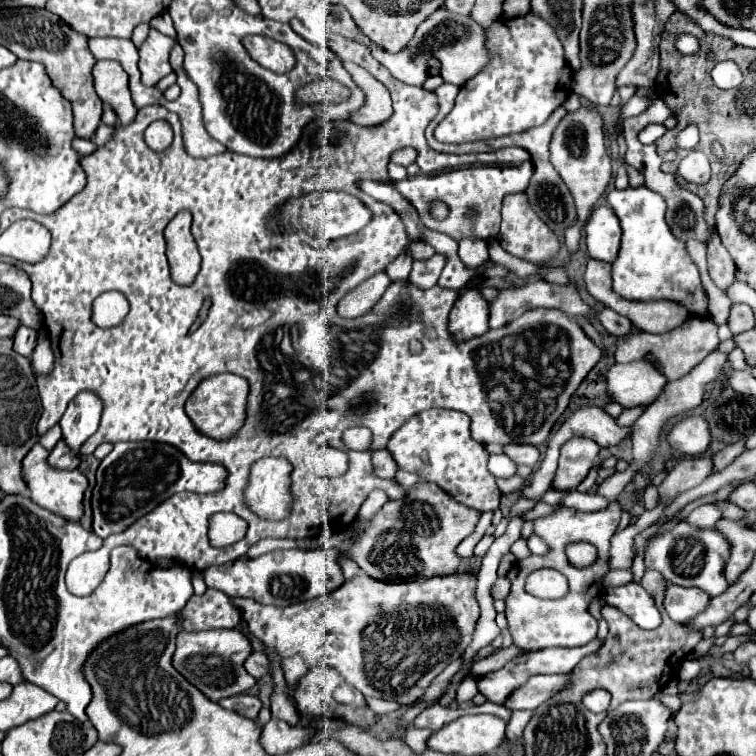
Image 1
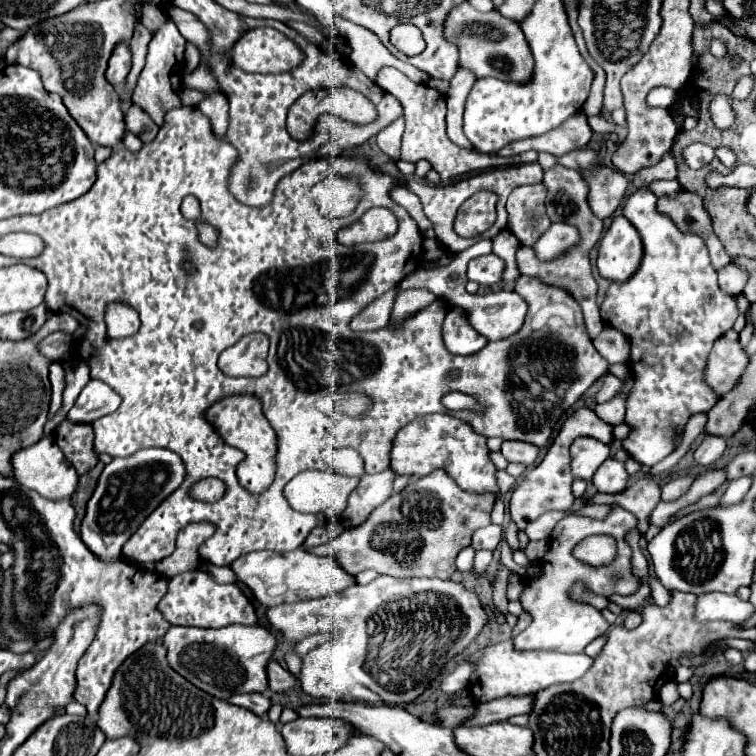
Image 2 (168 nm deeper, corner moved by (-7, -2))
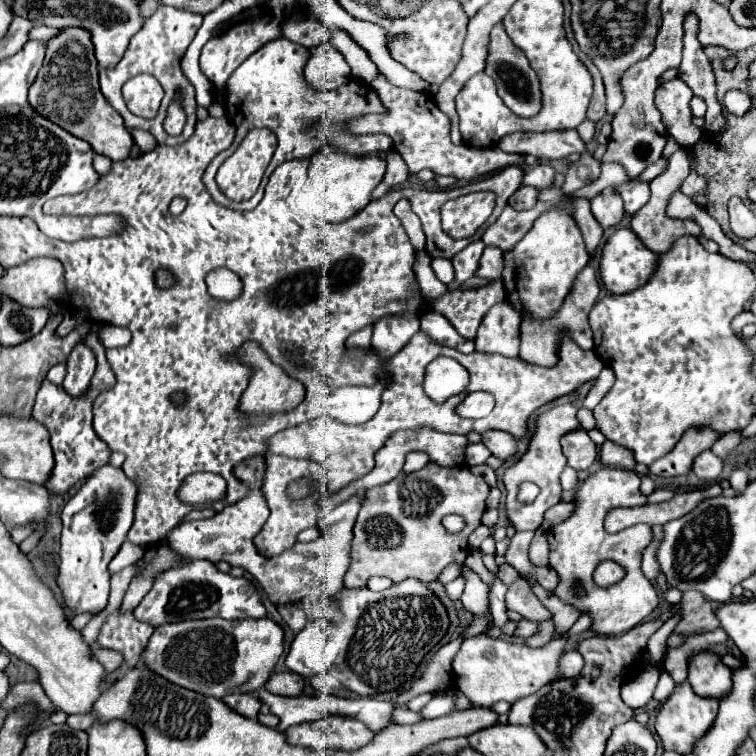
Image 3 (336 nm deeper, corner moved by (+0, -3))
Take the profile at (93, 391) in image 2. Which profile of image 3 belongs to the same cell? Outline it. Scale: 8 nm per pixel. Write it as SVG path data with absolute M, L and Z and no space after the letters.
M80 340L76 344L76 348L72 348L72 352L66 360L66 378L62 382L64 390L70 396L84 394L84 390L88 388L88 384L94 376L94 368L96 368L94 352L86 346L84 340Z

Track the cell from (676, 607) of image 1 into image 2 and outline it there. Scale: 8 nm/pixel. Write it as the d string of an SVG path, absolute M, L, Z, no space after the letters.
M703 593L697 595L695 621L731 621L741 623L753 615L753 605L741 601L737 595L723 593Z

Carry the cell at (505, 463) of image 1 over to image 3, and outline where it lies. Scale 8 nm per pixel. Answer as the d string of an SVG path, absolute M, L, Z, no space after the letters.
M478 442L478 444L468 444L468 448L464 450L464 460L468 466L476 466L476 464L484 464L486 458L490 456L490 450Z

